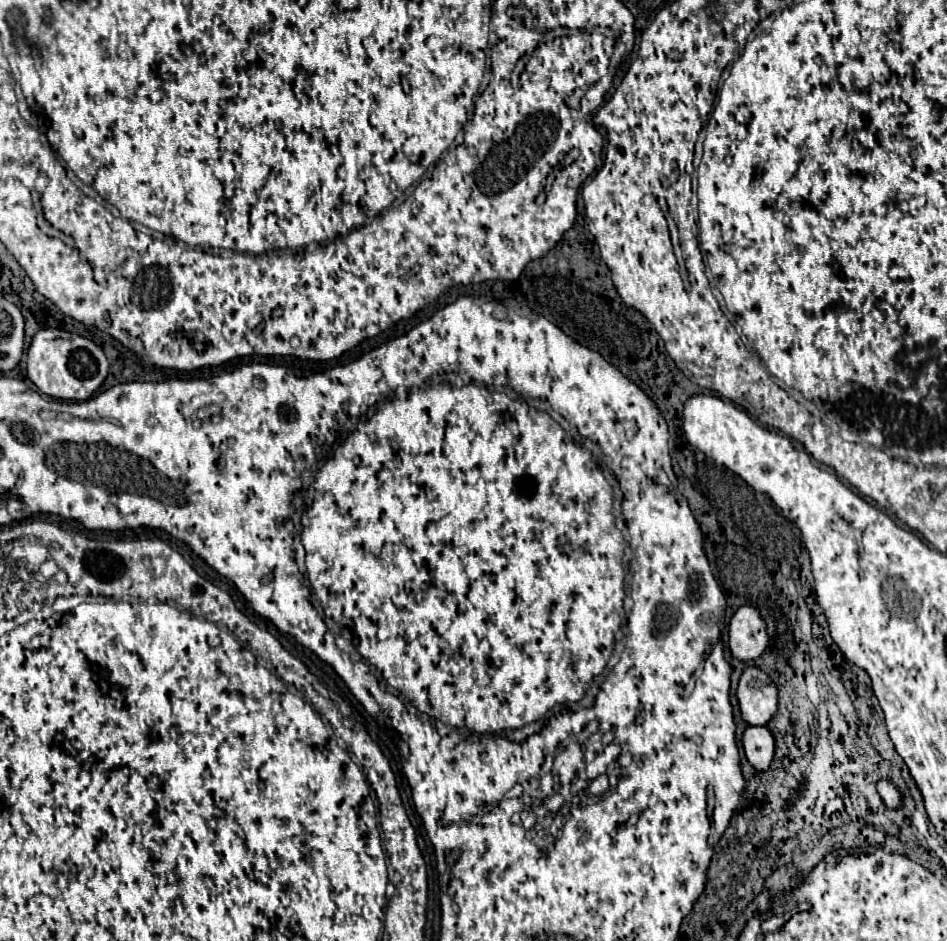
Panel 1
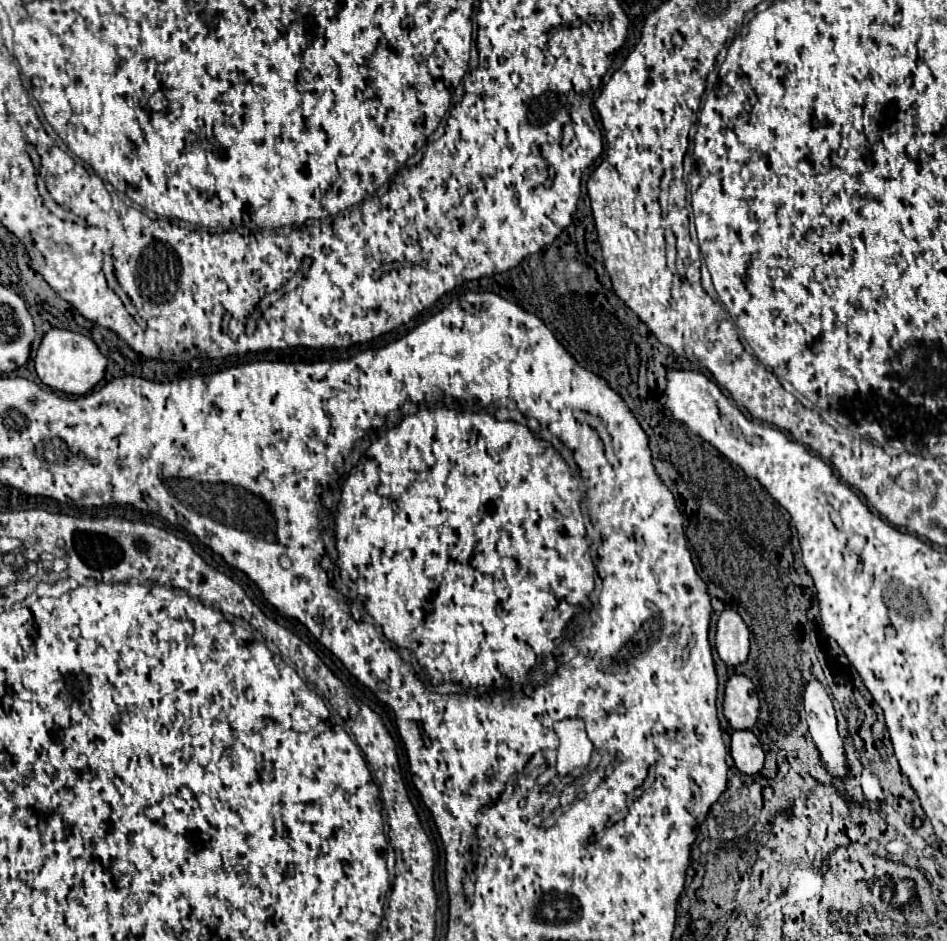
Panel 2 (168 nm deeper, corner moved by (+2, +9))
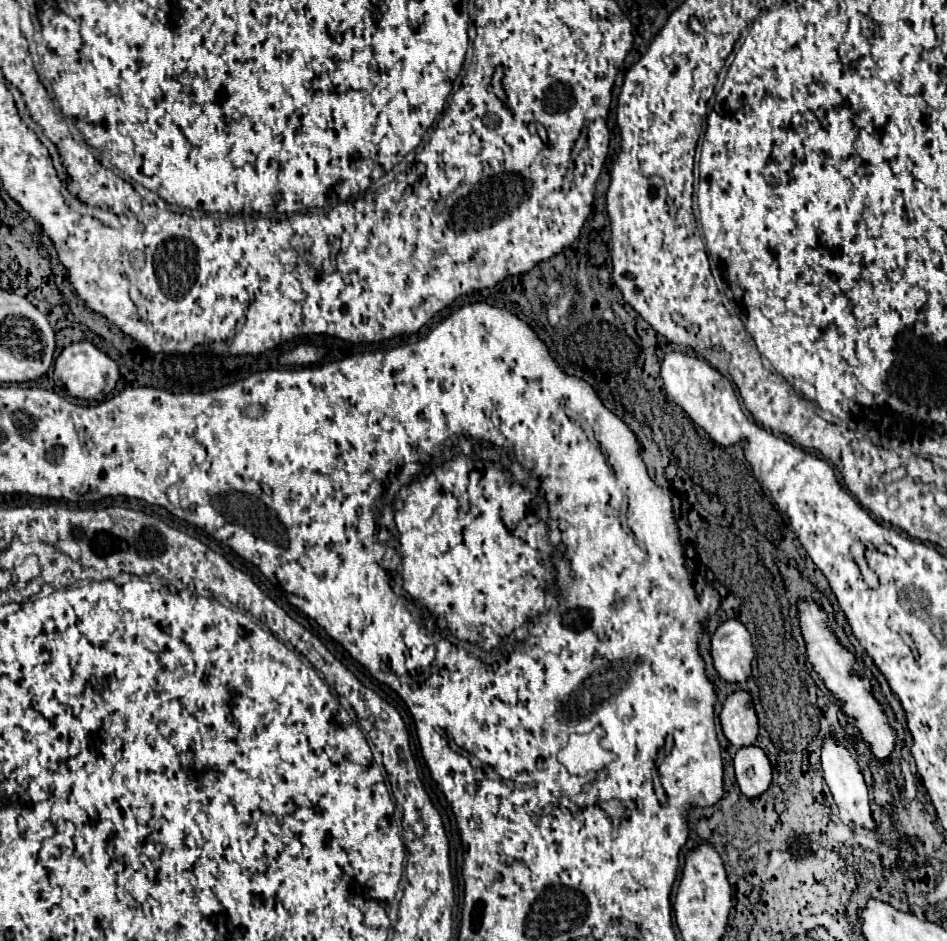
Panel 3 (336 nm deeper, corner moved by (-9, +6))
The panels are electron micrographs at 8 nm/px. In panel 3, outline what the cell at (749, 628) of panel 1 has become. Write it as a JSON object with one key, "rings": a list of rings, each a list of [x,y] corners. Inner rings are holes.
{"rings":[[[737,620],[723,622],[711,636],[713,666],[725,682],[745,682],[755,656],[747,628]]]}

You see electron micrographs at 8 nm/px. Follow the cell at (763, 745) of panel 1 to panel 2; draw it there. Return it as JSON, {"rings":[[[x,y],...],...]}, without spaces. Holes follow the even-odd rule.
{"rings":[[[748,729],[746,731],[734,731],[730,753],[734,757],[736,767],[742,773],[754,775],[762,769],[762,763],[764,763],[762,743],[758,741],[758,737],[752,731],[748,731]]]}

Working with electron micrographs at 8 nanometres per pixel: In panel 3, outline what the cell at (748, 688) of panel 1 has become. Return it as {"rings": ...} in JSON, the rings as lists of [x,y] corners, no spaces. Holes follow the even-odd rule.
{"rings":[[[735,692],[727,696],[727,700],[723,702],[719,720],[721,720],[725,738],[735,748],[751,746],[755,742],[759,726],[757,726],[757,714],[749,692]]]}

